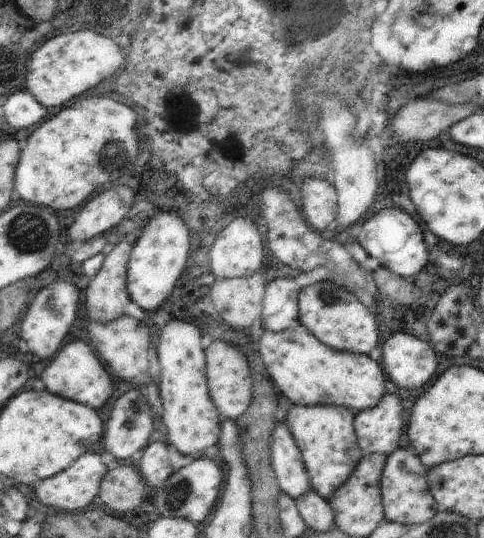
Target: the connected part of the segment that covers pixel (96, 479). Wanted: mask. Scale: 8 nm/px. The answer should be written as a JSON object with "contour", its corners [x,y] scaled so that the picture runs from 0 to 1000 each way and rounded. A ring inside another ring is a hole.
{"contour":[[[176,842],[120,883],[79,898],[72,920],[89,941],[110,941],[132,950],[174,950],[196,924],[205,922],[209,894],[221,883],[221,875],[223,870],[200,842]]]}

